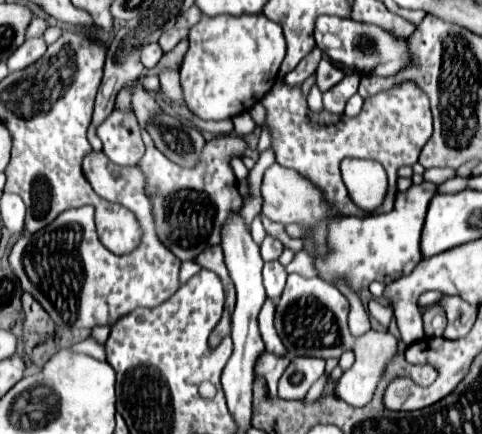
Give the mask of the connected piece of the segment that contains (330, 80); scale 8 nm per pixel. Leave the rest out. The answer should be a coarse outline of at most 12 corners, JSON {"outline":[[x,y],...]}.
{"outline":[[329,58],[317,68],[317,86],[321,92],[343,80],[345,72],[335,68]]}

